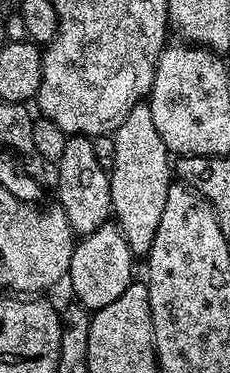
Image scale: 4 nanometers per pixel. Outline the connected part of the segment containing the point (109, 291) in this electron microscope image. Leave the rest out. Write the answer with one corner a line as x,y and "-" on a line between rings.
106,225
95,233
84,236
74,246
67,283
73,286
73,295
78,304
92,313
103,309
103,305
111,305
135,282
133,275
135,256
127,245
120,227

